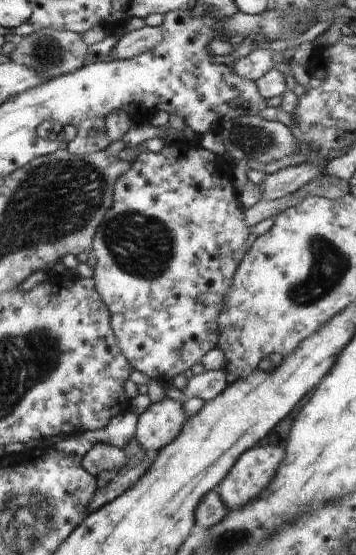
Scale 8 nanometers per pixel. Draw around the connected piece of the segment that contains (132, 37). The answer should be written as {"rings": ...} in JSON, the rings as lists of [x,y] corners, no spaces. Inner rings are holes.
{"rings":[[[145,26],[134,31],[126,31],[113,47],[110,55],[113,60],[121,60],[138,55],[143,55],[147,51],[151,51],[159,41],[163,39],[161,29],[157,26]]]}

